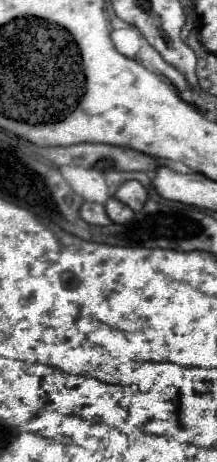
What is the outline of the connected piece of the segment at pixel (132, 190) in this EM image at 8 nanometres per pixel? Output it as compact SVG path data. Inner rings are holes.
M125 181L119 189L117 189L117 193L115 193L115 197L119 199L119 201L123 201L125 205L129 205L135 213L139 213L141 209L143 209L143 205L145 205L145 201L147 201L147 189L139 183L139 181Z

